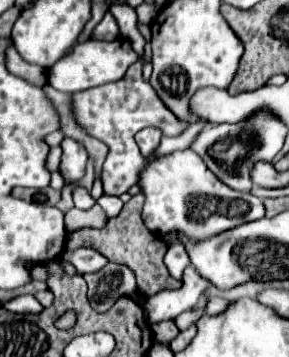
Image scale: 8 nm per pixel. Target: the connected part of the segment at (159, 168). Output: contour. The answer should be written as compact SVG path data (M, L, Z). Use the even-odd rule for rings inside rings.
M142 128L136 134L136 144L140 146L142 156L148 160L138 178L138 186L142 188L142 194L146 198L142 220L152 232L160 236L172 230L182 230L192 240L204 240L238 224L264 216L264 204L260 198L228 188L192 150L178 150L168 156L154 156L160 146L160 136L162 132L158 128Z

